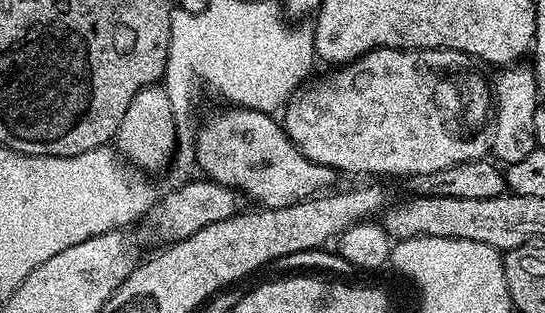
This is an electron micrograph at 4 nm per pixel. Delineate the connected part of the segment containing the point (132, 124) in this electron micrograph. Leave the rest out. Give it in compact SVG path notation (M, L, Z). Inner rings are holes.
M162 83L142 88L133 102L129 102L129 110L125 110L125 118L121 118L121 126L115 131L113 144L118 155L132 169L144 174L155 174L151 172L159 172L172 163L177 147L177 129L173 106Z

